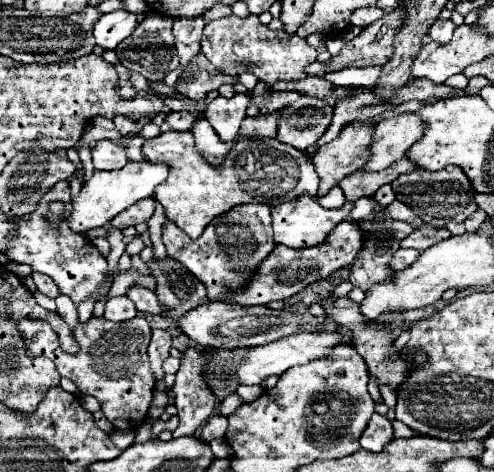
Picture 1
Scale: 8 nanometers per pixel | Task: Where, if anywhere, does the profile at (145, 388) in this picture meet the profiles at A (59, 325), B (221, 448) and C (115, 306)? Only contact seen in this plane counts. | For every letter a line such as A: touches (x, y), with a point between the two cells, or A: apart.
A: touches (59, 342)
B: apart
C: touches (120, 321)

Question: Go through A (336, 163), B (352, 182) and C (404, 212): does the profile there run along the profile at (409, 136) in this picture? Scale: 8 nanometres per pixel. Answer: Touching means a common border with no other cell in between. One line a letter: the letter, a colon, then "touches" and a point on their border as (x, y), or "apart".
A: touches (369, 148)
B: touches (381, 170)
C: apart

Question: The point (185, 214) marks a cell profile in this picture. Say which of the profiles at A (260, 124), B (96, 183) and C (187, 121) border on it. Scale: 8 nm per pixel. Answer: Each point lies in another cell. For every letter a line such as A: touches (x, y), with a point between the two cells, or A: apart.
A: touches (257, 137)
B: touches (165, 178)
C: touches (181, 131)

